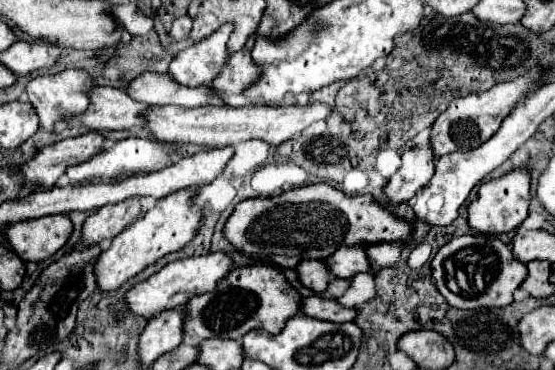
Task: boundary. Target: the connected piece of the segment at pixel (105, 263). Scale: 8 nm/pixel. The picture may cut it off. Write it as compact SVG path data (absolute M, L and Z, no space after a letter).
M175 191L173 195L159 199L157 205L151 207L143 217L139 217L135 223L125 227L117 237L113 237L109 249L101 251L93 267L97 289L101 293L117 291L123 283L133 279L145 267L153 265L167 253L183 249L195 237L201 225L201 209L191 205L191 193L193 191Z

